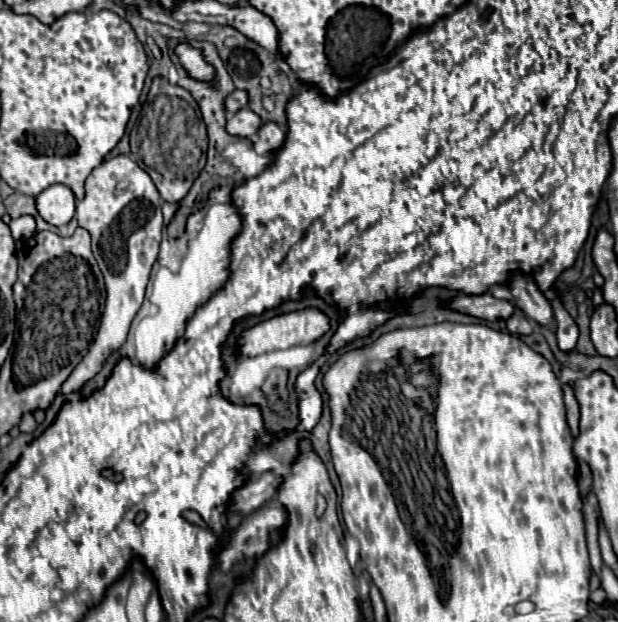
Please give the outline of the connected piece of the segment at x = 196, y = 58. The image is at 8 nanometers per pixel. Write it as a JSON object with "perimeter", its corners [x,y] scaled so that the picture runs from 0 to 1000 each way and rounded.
{"perimeter":[[[286,69],[280,82],[290,92],[290,101],[303,114],[306,124],[332,130],[332,133],[338,133],[345,140],[351,137],[348,133],[348,111],[332,98],[325,79],[312,76],[309,69]]]}

